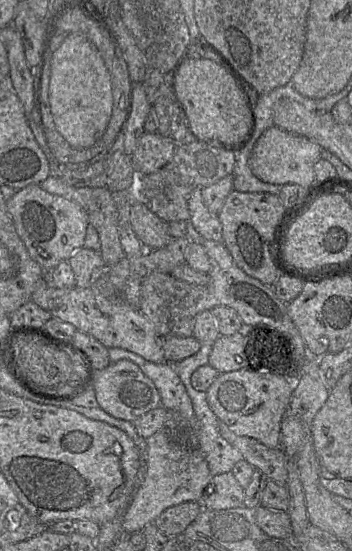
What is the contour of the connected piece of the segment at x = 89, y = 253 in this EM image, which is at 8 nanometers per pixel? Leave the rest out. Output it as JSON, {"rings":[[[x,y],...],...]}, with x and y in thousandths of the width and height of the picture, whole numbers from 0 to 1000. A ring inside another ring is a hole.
{"rings":[[[233,448],[190,472],[213,501],[213,519],[250,523],[261,519],[304,490],[281,456]]]}

